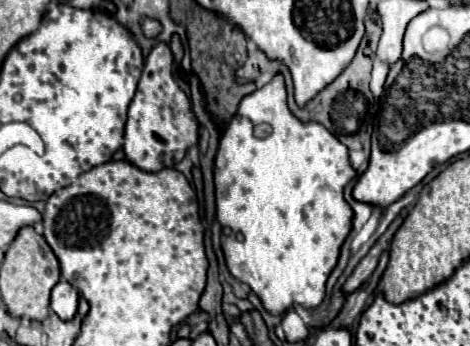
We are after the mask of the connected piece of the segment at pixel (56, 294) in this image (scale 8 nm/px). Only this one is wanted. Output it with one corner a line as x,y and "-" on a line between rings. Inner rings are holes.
61,279
51,291
51,309
59,315
59,319
71,321
77,315
77,303
79,291

